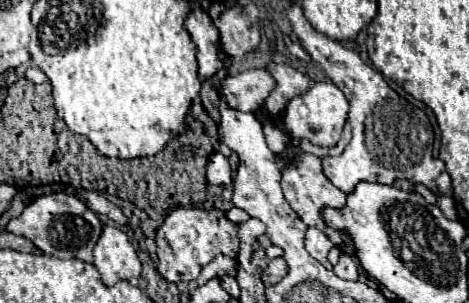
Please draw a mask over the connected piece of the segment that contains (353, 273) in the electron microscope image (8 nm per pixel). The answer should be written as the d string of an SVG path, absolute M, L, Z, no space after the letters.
M341 254L341 258L339 258L337 266L333 268L333 272L343 280L357 280L359 278L359 268L353 262L353 258L349 258L347 254Z

